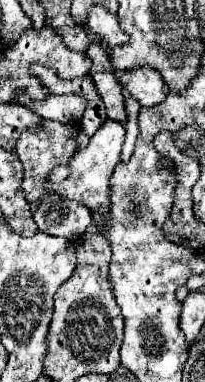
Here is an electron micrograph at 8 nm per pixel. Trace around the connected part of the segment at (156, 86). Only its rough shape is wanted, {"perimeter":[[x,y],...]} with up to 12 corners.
{"perimeter":[[152,68],[120,74],[124,90],[146,108],[166,98]]}

